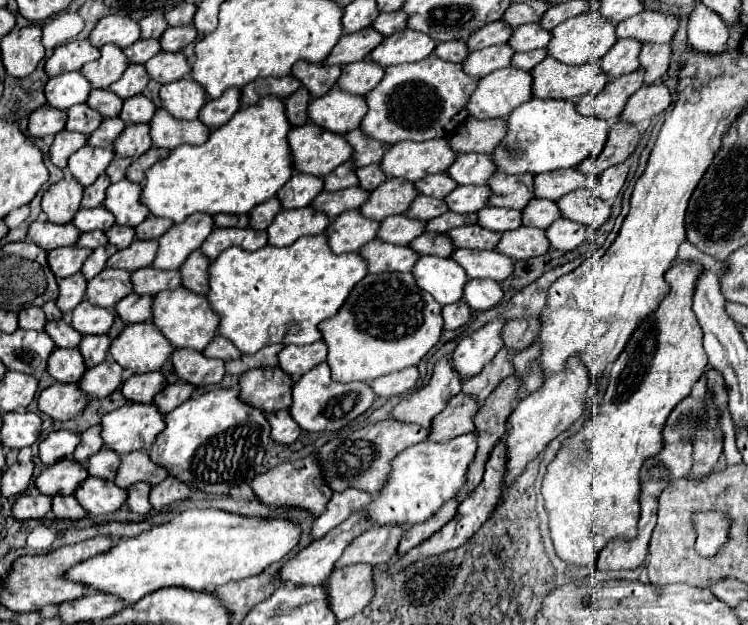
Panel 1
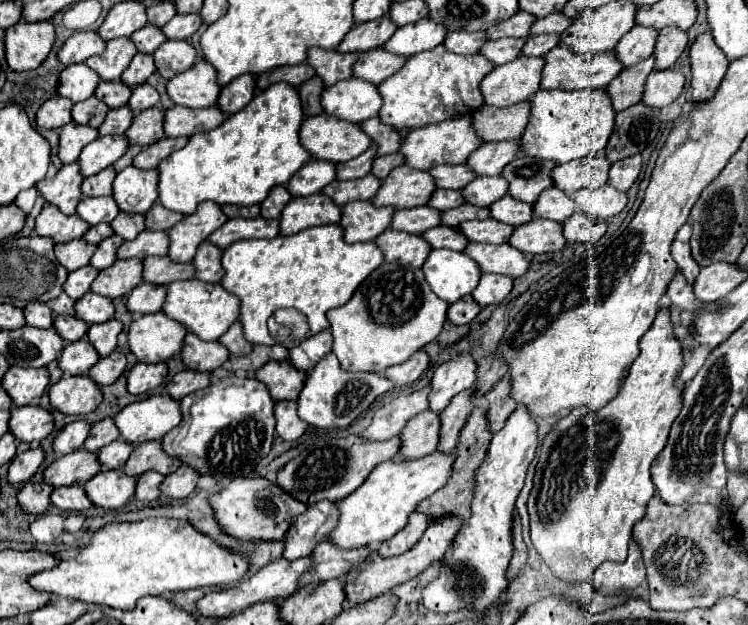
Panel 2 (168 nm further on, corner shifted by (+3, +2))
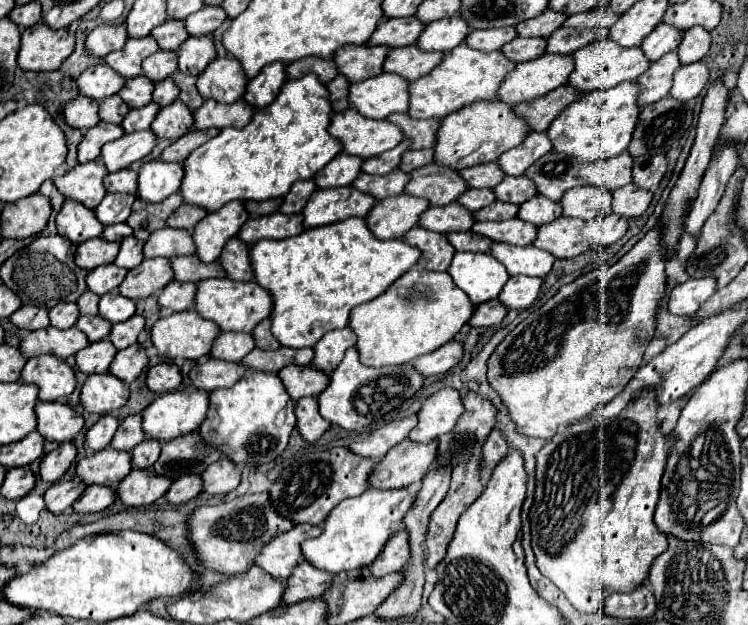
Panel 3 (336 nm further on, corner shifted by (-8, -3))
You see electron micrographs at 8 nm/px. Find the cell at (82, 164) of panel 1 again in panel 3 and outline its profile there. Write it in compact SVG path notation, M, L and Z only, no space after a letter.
M151 130L123 134L121 138L107 142L101 148L101 160L107 166L107 172L117 172L145 158L155 144L157 144L157 136Z

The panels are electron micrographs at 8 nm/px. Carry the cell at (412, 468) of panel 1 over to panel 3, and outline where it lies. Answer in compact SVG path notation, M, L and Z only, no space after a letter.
M369 488L361 496L343 500L337 508L331 510L327 520L323 522L323 534L319 538L303 542L305 560L331 574L375 562L389 538L397 532L397 528L401 528L405 514L413 508L413 502L415 490L411 488Z

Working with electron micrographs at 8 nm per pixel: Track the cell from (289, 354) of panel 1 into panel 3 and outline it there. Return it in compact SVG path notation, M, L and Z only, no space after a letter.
M349 326L335 330L335 332L329 332L313 348L315 350L313 366L321 372L331 374L341 364L345 350L351 346L355 346L355 332Z

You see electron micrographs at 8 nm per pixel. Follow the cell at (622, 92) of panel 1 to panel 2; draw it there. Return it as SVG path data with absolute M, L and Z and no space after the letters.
M648 57L632 67L624 67L622 73L610 83L608 93L612 95L612 105L616 111L624 111L640 103L644 95L646 77L654 69L654 57Z

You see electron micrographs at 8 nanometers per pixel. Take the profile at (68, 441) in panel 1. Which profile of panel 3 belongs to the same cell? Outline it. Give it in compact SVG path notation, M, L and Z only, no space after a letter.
M111 414L101 416L99 422L95 422L87 430L87 434L85 434L85 448L93 450L93 452L99 452L99 450L107 448L111 438L113 438L113 434L115 434L115 430L117 430L117 426L119 426L119 420L113 418Z

